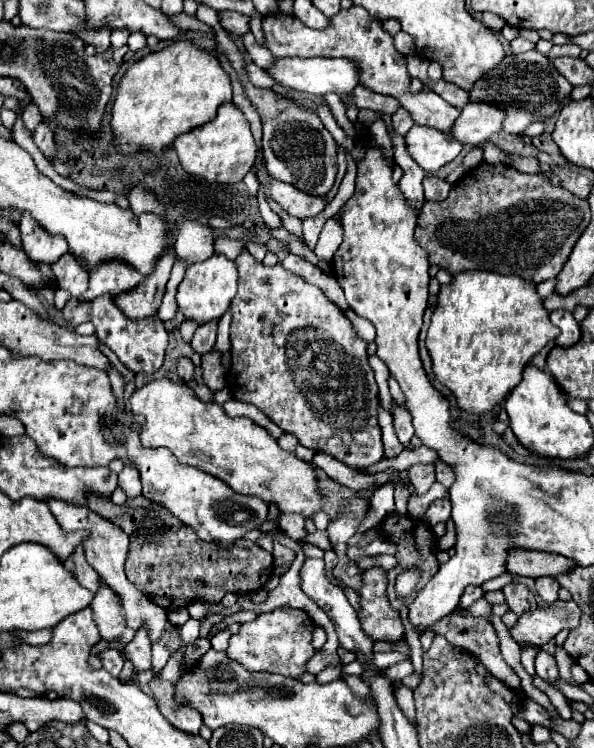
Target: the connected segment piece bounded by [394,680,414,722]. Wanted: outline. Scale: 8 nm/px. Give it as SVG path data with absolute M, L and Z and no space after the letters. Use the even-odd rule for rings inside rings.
M398 680L394 682L394 688L396 688L396 694L394 696L398 700L398 706L414 722L414 698L412 698L412 690L410 688L404 688L404 684L400 684Z

